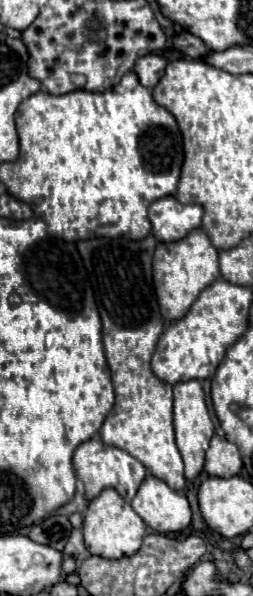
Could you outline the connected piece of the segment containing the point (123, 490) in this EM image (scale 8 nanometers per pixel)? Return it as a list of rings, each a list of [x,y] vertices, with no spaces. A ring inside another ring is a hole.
[[[92,437],[88,441],[84,441],[76,451],[74,451],[74,471],[78,475],[78,479],[82,479],[84,487],[86,487],[86,497],[88,499],[94,499],[100,495],[102,489],[106,487],[114,487],[122,497],[124,501],[132,501],[140,483],[146,479],[146,467],[134,459],[132,455],[128,455],[126,451],[118,449],[118,447],[110,447],[110,445],[104,445],[100,441],[100,437]]]

